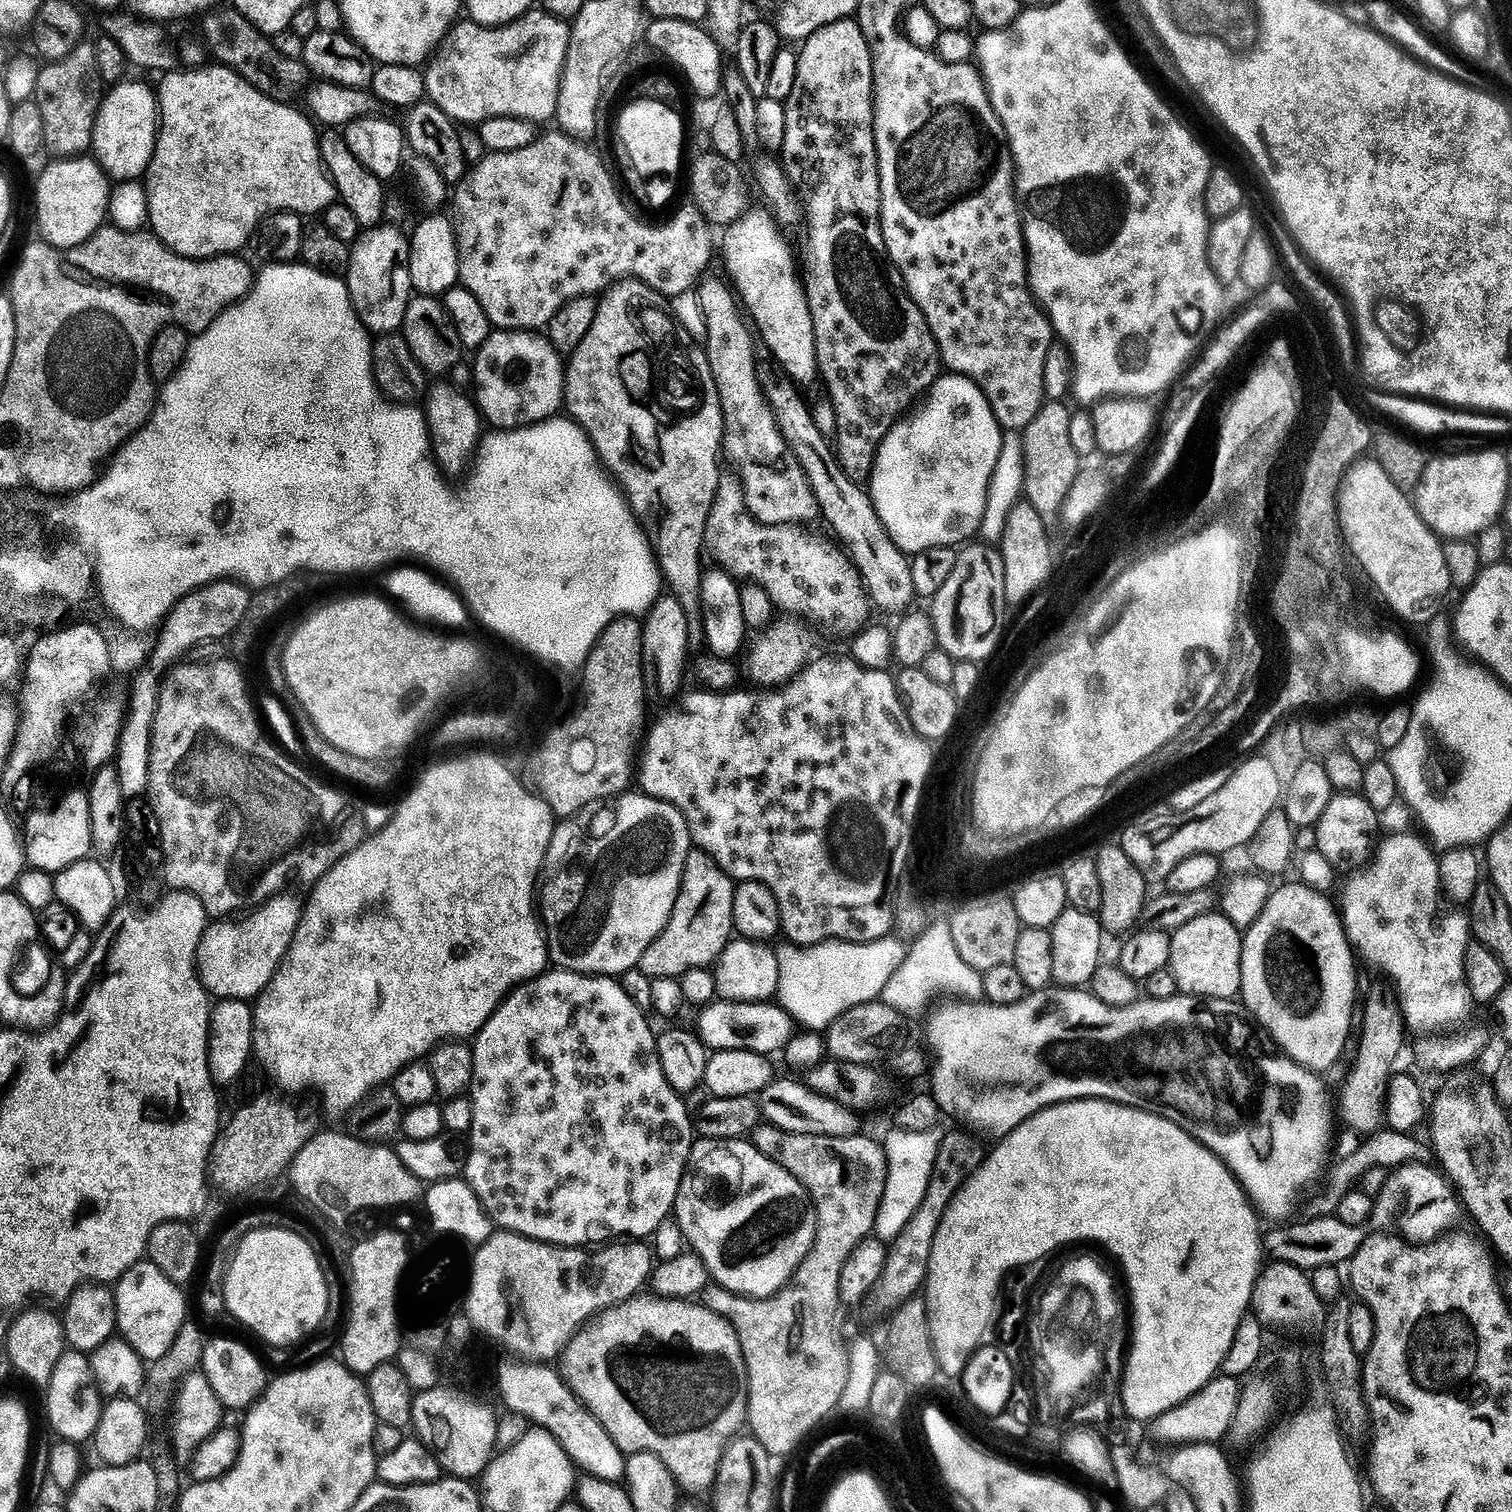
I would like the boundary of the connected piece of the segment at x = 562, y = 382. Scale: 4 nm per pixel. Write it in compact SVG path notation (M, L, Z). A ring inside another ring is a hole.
M507 330L493 331L488 341L475 353L476 364L474 399L482 413L483 419L492 423L496 430L511 430L513 428L526 428L530 424L541 424L543 420L553 419L556 412L561 411L566 391L566 364L561 353L552 344L551 340L535 331L509 332Z

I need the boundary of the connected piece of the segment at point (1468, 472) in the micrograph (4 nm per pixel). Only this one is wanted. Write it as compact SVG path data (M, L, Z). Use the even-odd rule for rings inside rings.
M1468 452L1465 456L1444 456L1441 460L1433 459L1420 479L1420 486L1414 493L1414 503L1420 517L1429 528L1445 541L1467 541L1476 538L1483 528L1491 526L1501 519L1504 501L1509 499L1508 460L1500 452Z

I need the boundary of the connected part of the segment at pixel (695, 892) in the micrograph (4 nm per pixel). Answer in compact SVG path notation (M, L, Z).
M693 850L686 858L684 876L680 880L680 892L668 925L662 934L642 954L639 971L648 975L649 981L662 978L683 978L696 969L707 969L715 965L724 952L724 947L734 936L734 894L736 884L731 876L710 858L710 854Z

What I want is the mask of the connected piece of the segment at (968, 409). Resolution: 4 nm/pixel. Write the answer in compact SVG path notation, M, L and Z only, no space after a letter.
M948 374L937 380L923 404L924 412L913 411L888 431L888 436L880 445L870 479L873 506L889 537L903 553L910 556L934 548L957 547L979 531L1005 435L982 388L965 376Z

